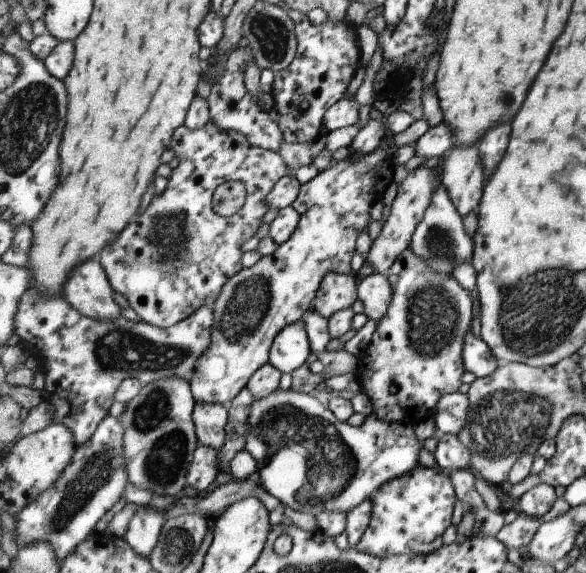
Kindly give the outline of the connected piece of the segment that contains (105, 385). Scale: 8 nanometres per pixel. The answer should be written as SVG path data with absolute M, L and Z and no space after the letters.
M28 289L28 292L23 295L21 299L17 314L16 314L16 334L19 338L25 340L29 346L33 348L38 348L44 358L43 368L47 372L45 375L45 387L43 388L43 399L49 399L54 404L56 408L56 416L54 417L54 422L63 423L67 425L76 436L77 446L84 445L86 442L89 442L89 439L96 433L96 430L99 428L101 422L104 421L104 418L109 414L109 406L113 406L113 402L116 400L117 389L120 388L121 383L126 378L137 378L140 380L143 385L148 385L149 383L163 380L163 379L172 379L178 378L183 379L184 381L191 382L194 373L196 372L196 366L198 360L204 356L204 353L210 348L213 338L214 330L214 309L212 307L204 306L200 308L195 314L192 314L189 318L186 318L184 321L178 322L175 326L169 328L156 327L155 325L140 322L130 322L129 320L121 317L115 321L96 321L91 317L87 318L85 315L80 313L80 310L77 310L76 307L71 306L71 303L64 297L57 296L50 299L45 299L42 296L42 293L38 289Z

